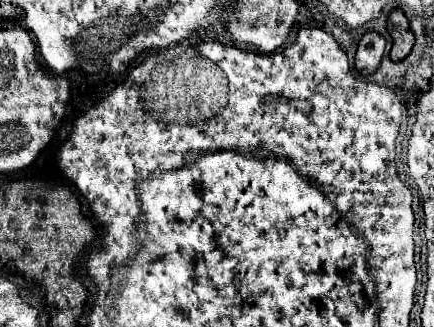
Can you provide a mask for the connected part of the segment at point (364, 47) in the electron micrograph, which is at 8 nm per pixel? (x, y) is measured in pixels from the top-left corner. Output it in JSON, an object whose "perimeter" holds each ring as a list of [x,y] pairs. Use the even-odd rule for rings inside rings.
{"perimeter":[[[375,31],[365,33],[357,45],[355,69],[361,75],[371,75],[379,67],[383,53],[385,53],[385,37]]]}

